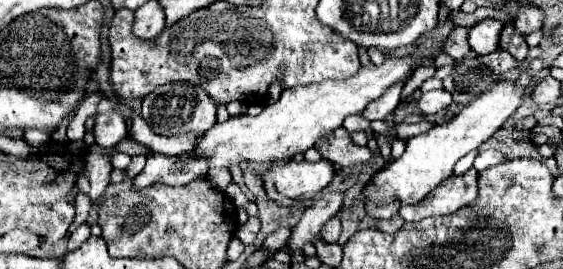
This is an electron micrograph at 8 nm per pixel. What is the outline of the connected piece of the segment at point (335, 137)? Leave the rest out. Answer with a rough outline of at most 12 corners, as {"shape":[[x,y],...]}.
{"shape":[[346,128],[320,138],[314,148],[342,168],[372,158],[368,146],[356,146]]}

